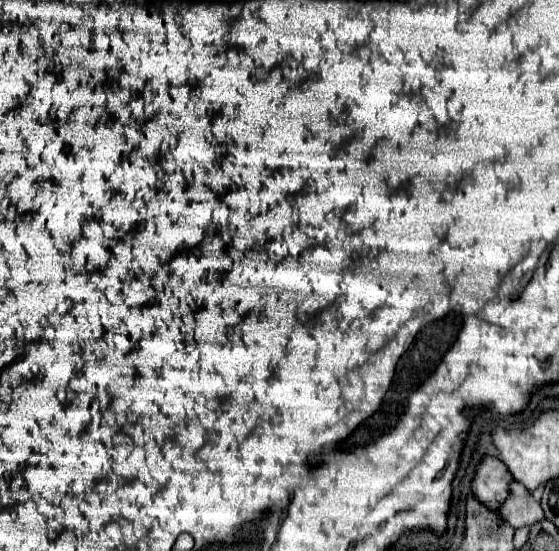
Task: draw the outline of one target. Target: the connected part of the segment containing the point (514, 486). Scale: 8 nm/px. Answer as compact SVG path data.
M515 479L510 482L511 493L503 507L499 507L499 515L513 525L515 529L521 525L531 525L535 521L543 519L543 507L541 501L537 501L523 484Z

